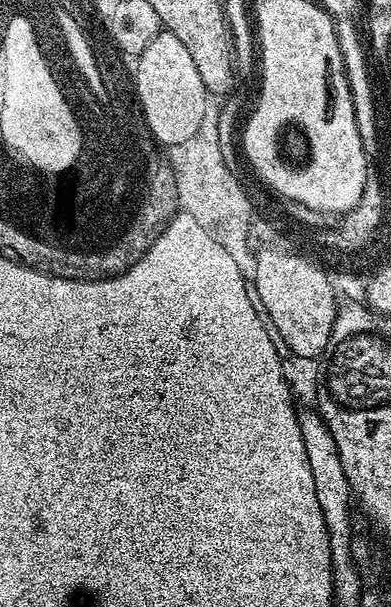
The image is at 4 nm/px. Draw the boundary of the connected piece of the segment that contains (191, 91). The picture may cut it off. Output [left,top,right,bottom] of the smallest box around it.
[132,29,208,148]

